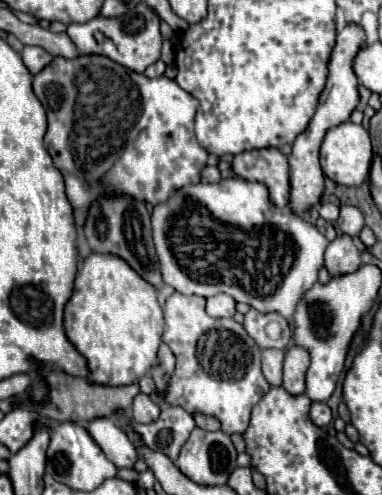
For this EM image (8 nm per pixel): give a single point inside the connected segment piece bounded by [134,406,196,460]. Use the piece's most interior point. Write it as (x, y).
(168, 434)

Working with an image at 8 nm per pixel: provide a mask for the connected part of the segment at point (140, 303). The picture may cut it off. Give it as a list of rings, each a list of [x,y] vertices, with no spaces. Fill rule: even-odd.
[[[92,252],[82,260],[82,268],[76,274],[74,292],[64,310],[64,326],[68,340],[88,362],[88,378],[98,384],[120,386],[138,382],[156,364],[156,352],[164,332],[164,314],[156,298],[156,288],[146,282],[136,270],[132,270],[132,266],[128,266],[124,258],[116,254]]]

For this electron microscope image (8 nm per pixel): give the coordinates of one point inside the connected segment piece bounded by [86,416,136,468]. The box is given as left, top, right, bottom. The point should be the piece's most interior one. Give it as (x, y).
(113, 442)

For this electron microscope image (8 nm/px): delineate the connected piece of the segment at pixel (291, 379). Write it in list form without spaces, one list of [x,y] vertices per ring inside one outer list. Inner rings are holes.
[[[292,346],[286,350],[282,386],[290,394],[302,394],[304,392],[304,380],[306,380],[308,366],[310,366],[310,358],[308,358],[308,352],[304,348]]]

